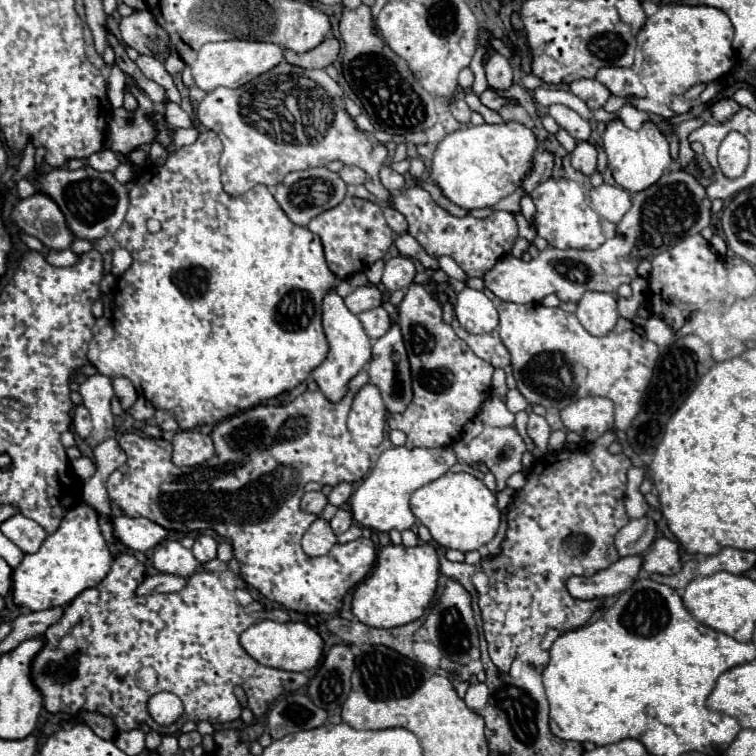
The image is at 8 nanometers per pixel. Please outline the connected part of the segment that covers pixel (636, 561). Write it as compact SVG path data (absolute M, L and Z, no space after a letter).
M641 555L623 557L591 577L569 577L567 591L571 597L581 601L619 595L621 591L629 589L629 585L633 585L633 581L639 577L641 561Z

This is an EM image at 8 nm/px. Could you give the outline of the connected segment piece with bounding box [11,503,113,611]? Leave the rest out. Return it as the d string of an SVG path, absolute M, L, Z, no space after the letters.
M79 503L65 513L59 529L47 535L41 549L25 555L21 565L13 571L11 599L15 605L27 607L29 611L63 607L71 603L83 589L95 587L109 573L111 561L113 557L99 529L97 513L89 505Z

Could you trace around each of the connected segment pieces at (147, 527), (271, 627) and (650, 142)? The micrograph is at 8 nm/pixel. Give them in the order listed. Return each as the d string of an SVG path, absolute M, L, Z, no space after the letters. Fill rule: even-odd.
M113 515L109 517L109 523L113 527L113 535L133 551L149 551L167 535L161 525L143 517L133 519L127 515Z
M259 621L253 627L249 627L241 635L243 649L261 665L283 669L283 671L297 671L305 673L313 669L323 653L323 639L321 635L311 629L307 623L275 623L275 621Z
M621 119L609 121L607 129L603 133L603 149L609 157L609 167L613 171L613 179L617 181L617 185L621 185L623 189L627 189L631 193L651 187L671 165L669 143L653 121L645 121L639 131L631 131L629 127L623 125Z

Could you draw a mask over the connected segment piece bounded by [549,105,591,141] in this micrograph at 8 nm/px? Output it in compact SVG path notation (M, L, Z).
M551 105L549 107L549 115L557 121L559 127L563 127L573 139L577 141L587 141L589 135L591 135L591 127L589 123L579 117L573 109L565 107L565 105Z

